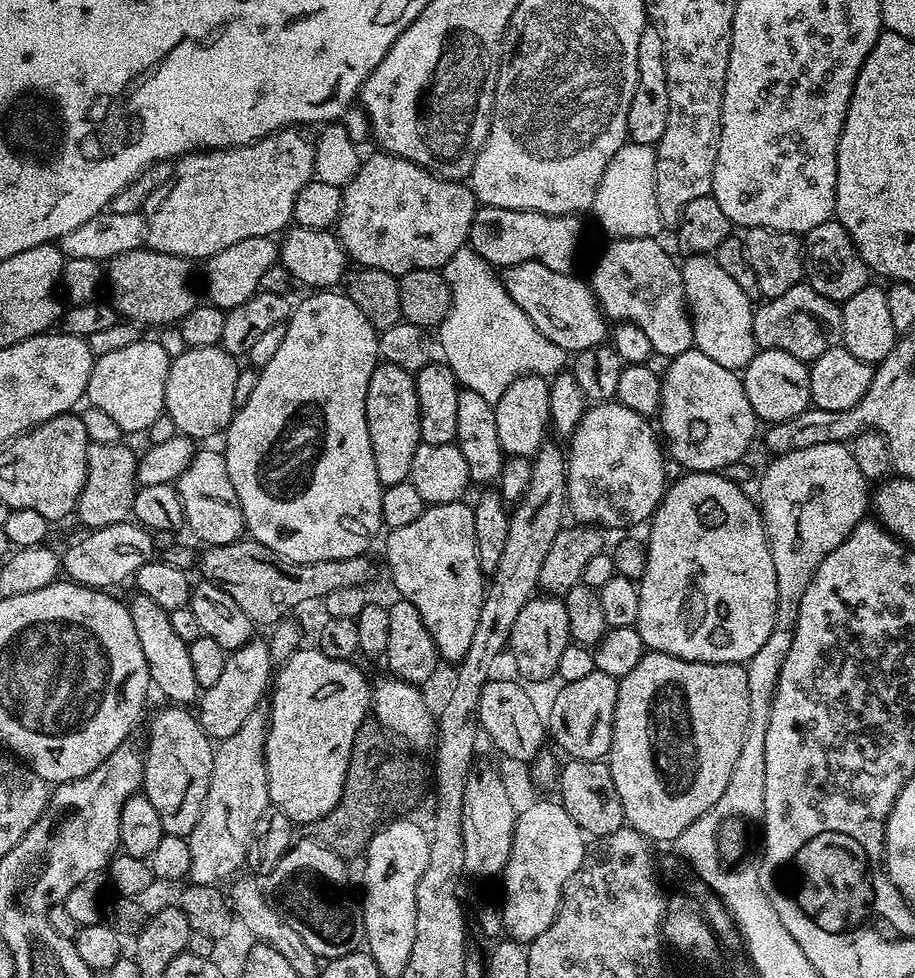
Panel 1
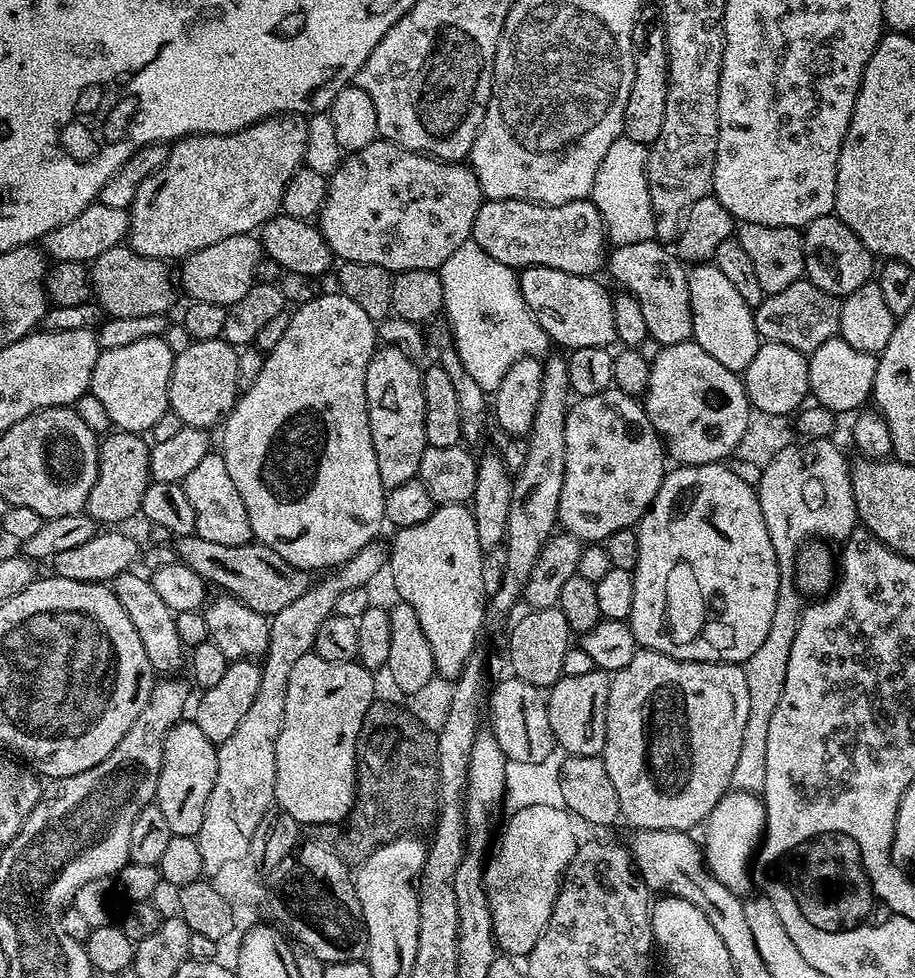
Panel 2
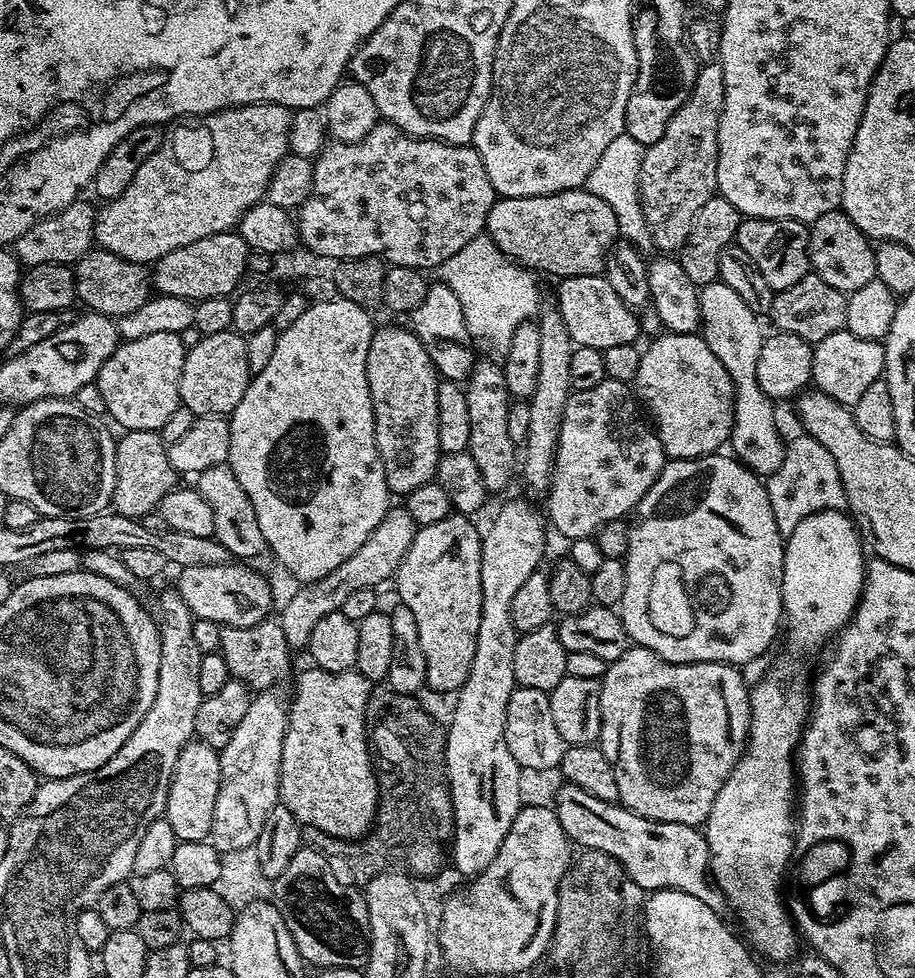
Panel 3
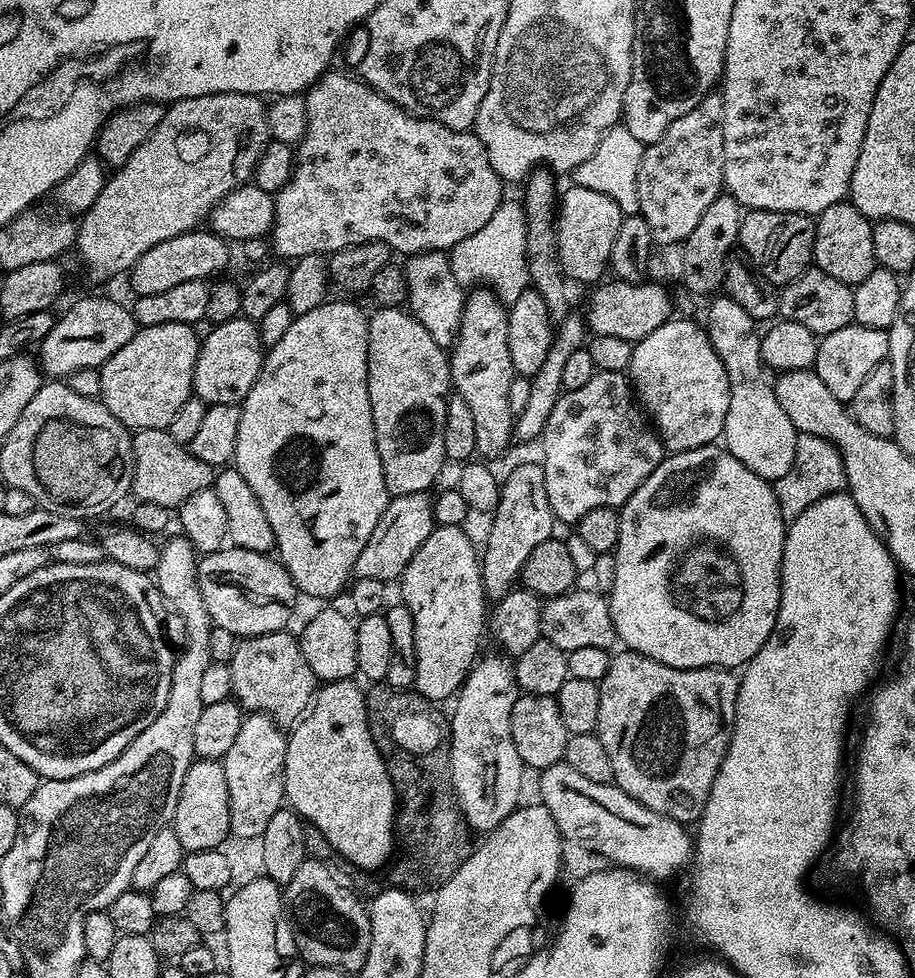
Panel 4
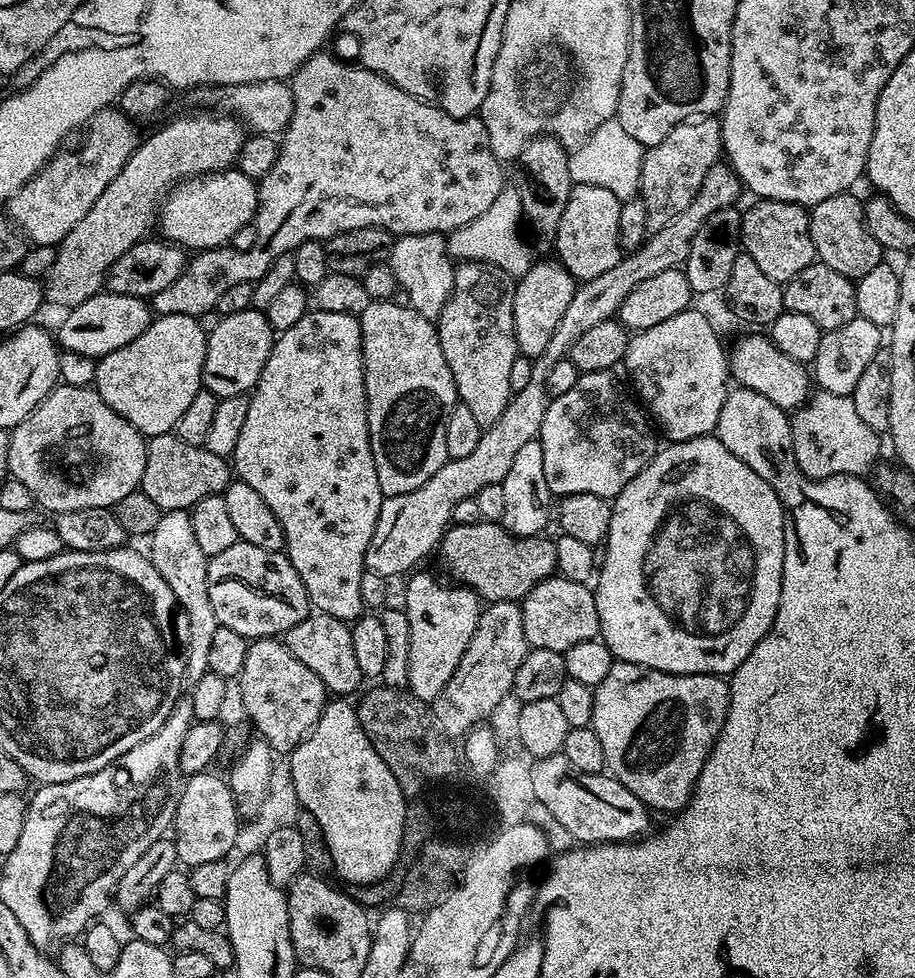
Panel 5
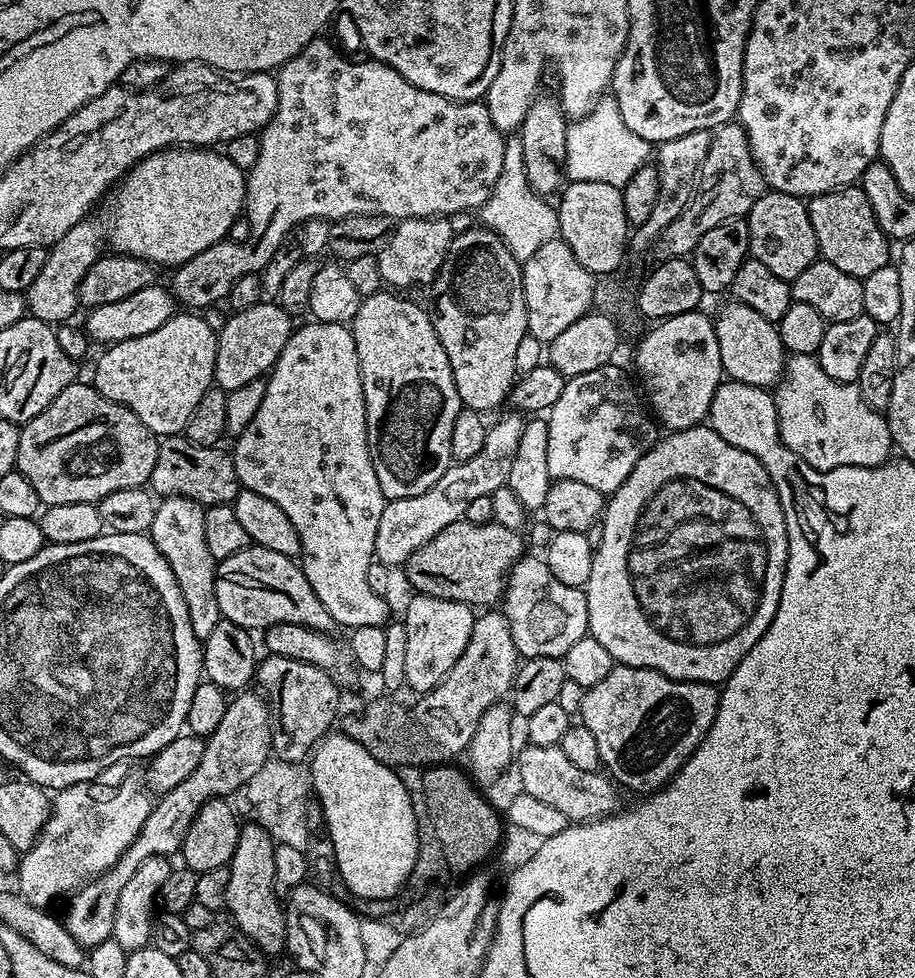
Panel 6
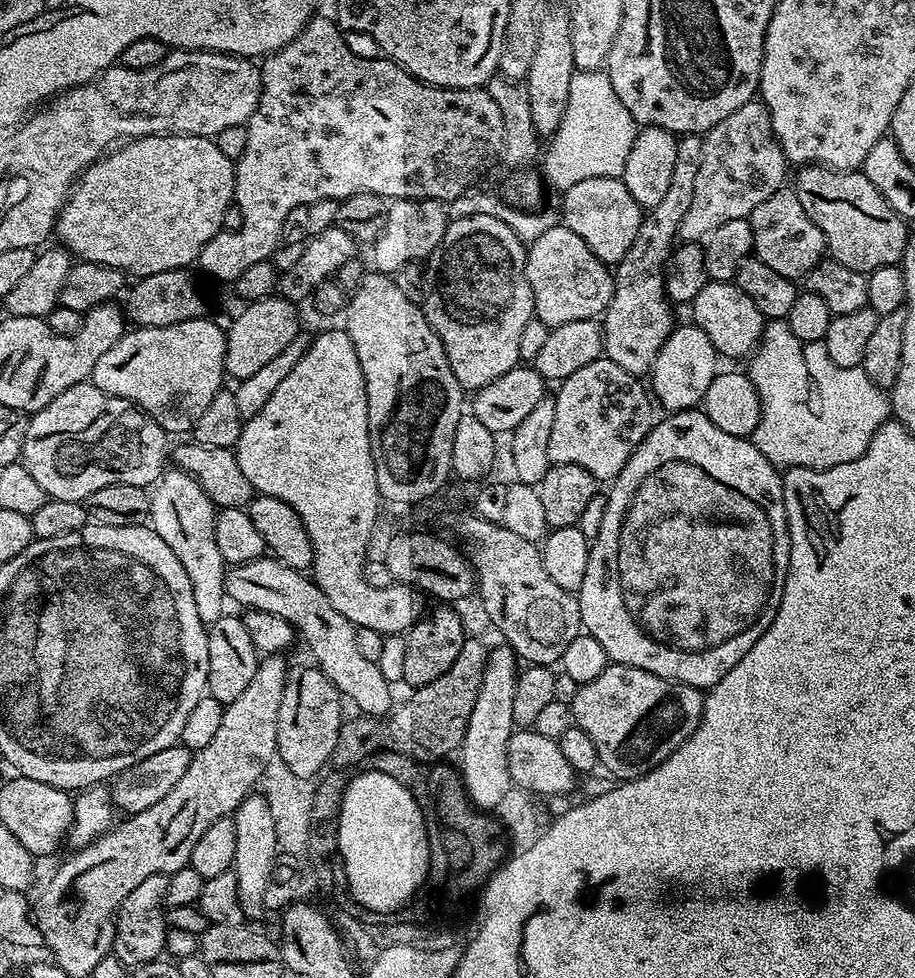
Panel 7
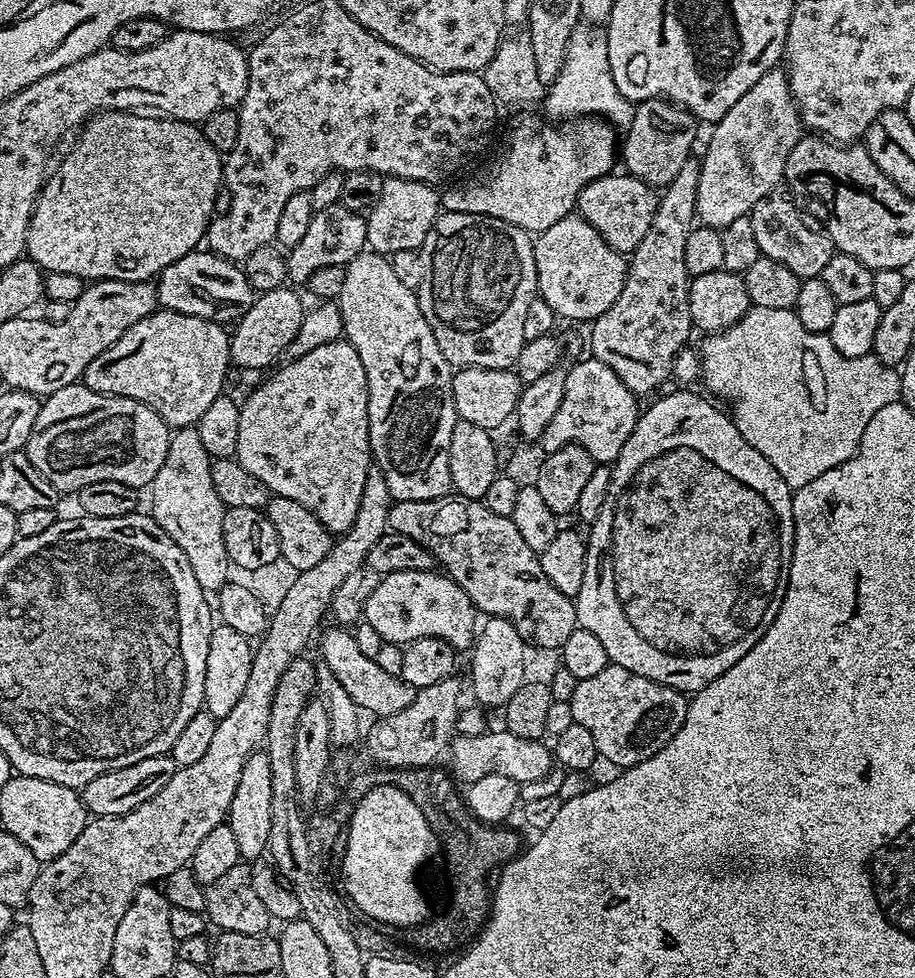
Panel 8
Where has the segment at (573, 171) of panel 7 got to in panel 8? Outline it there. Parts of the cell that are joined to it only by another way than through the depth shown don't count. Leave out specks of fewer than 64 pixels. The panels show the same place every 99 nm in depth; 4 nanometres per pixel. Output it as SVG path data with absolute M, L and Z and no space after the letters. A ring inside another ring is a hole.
M578 28L570 38L562 69L555 82L547 89L544 108L549 119L560 122L593 115L603 118L616 126L627 126L632 120L633 101L627 100L614 85L610 72L608 48L603 35L594 37L592 33Z

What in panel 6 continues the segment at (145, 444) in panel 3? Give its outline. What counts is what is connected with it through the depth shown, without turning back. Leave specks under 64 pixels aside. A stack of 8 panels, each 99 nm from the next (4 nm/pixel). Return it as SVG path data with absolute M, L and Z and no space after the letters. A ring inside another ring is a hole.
M168 434L160 440L158 446L158 458L154 458L154 470L150 481L150 488L157 497L165 496L185 496L201 506L210 504L231 504L236 495L240 493L242 487L236 467L231 455L227 451L223 452L223 447L198 446L194 442L187 440L183 434Z

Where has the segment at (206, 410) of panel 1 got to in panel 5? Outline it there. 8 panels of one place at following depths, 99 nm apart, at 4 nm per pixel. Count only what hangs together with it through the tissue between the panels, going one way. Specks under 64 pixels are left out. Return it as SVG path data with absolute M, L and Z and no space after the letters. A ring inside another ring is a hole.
M253 307L238 314L220 316L217 321L212 332L210 328L206 336L202 366L203 387L218 398L251 393L262 374L262 366L266 366L266 358L270 358L277 333L272 331L267 315Z

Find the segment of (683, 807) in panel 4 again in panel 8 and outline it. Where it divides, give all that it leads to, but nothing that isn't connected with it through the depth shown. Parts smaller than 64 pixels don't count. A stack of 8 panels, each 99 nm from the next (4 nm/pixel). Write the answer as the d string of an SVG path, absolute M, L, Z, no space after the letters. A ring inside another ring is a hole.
M609 663L591 678L577 680L571 706L574 724L583 726L594 738L601 761L609 760L613 769L623 770L654 758L686 722L689 697L670 686L650 682L642 674L630 674L622 666Z

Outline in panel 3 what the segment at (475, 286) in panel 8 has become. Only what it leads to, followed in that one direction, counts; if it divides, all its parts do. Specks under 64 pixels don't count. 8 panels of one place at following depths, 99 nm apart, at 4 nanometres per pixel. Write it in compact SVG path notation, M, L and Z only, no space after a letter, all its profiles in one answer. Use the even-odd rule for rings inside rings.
M477 359L467 378L464 393L466 394L466 406L470 410L470 442L467 452L474 458L478 470L482 470L482 482L488 487L489 493L496 494L511 482L512 472L514 476L514 469L518 464L518 445L510 439L509 433L508 406L510 397L504 385L503 367L497 361L495 364L492 360Z

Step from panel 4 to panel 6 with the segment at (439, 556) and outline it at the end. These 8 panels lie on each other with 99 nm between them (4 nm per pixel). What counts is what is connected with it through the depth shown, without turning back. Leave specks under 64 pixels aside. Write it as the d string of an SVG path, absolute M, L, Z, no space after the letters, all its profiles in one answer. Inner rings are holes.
M413 595L402 622L406 626L406 678L405 685L413 688L416 694L432 692L450 670L454 662L462 658L466 642L470 642L470 630L474 630L477 613L473 605L450 602L446 598L430 598Z

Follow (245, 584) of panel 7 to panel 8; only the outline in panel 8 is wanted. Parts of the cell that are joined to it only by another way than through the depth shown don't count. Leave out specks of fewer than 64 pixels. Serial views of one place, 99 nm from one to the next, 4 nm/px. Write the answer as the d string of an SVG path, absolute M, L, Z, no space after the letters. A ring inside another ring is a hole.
M325 627L319 633L320 653L318 654L327 666L330 666L330 670L334 672L334 676L338 678L338 682L346 693L350 694L350 698L354 700L358 708L365 713L366 711L373 712L372 716L376 718L398 714L398 710L406 710L406 706L414 702L418 689L394 674L386 674L386 670L382 670L382 666L378 666L376 660L366 658L366 654L358 650L356 637L347 627L331 627L328 629Z

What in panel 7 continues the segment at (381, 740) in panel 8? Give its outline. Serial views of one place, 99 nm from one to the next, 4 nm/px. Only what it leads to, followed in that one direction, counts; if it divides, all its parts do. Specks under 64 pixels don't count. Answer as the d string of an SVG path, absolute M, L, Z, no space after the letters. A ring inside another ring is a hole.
M465 639L462 650L458 650L458 658L454 658L454 666L450 666L442 678L434 678L434 682L415 689L413 696L391 713L392 736L400 743L397 745L428 758L444 758L447 752L455 753L459 749L470 722L470 710L474 710L474 698L478 698L482 686L489 651L489 645L482 641Z

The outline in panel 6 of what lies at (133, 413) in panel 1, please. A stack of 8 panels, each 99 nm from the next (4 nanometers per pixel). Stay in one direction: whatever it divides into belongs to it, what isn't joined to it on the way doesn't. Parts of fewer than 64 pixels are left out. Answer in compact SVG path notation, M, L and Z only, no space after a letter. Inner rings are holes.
M173 318L163 328L142 338L107 345L96 364L91 383L106 398L129 408L151 432L183 433L194 406L202 394L213 387L214 332L200 320Z

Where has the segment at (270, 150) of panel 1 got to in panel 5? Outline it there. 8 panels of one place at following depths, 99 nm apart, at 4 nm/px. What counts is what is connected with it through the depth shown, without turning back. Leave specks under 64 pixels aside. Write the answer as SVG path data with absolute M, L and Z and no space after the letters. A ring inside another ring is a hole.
M195 110L189 116L176 116L169 124L161 126L157 132L145 135L130 154L126 166L118 170L118 178L102 190L98 202L86 210L86 218L66 234L57 247L57 258L54 266L51 266L48 275L42 280L44 285L44 298L49 305L57 304L63 310L77 308L86 298L96 295L105 287L108 271L130 246L134 246L140 240L149 235L148 232L158 220L158 206L163 204L169 192L180 183L181 180L191 180L206 175L207 172L223 172L225 168L235 165L238 154L242 150L242 142L246 135L243 124L234 116L221 114L216 110Z

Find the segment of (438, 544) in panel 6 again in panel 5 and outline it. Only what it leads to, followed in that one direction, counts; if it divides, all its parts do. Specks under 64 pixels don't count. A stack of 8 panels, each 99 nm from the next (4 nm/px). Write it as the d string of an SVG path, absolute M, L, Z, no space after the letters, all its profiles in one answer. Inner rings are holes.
M481 522L479 524L452 524L438 545L438 557L444 563L444 568L449 572L451 579L457 585L471 588L481 601L493 604L494 602L506 602L514 600L523 601L524 597L538 586L547 576L556 572L558 554L556 553L555 539L547 535L539 536L513 536L503 523L500 522Z

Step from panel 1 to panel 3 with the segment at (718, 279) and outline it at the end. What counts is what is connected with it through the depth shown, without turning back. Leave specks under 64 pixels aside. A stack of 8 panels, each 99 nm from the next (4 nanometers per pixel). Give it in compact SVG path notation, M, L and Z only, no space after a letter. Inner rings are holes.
M704 286L700 293L699 331L706 337L710 350L716 353L718 362L726 366L726 374L732 376L738 399L734 402L734 422L730 448L741 464L748 465L757 474L770 474L778 470L782 455L780 428L772 424L773 401L765 397L762 386L756 384L756 350L761 335L757 313L749 312L729 288Z

